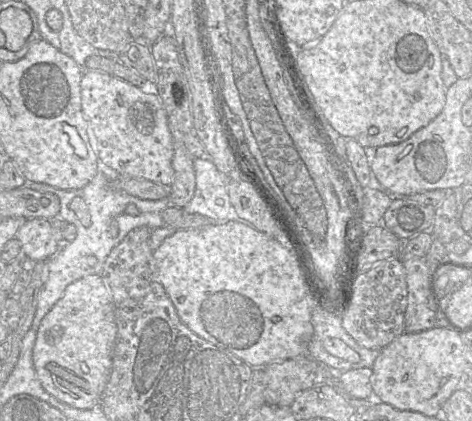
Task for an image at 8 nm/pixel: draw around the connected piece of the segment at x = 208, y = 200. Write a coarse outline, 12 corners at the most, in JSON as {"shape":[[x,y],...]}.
{"shape":[[194,158],[196,187],[184,213],[227,221],[229,177]]}

